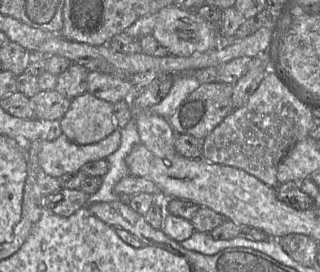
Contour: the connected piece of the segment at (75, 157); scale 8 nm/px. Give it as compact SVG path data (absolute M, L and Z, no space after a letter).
M120 129L97 143L86 145L76 144L62 133L54 141L43 140L38 155L39 165L44 173L59 178L79 171L88 162L106 159L119 148L120 143Z

